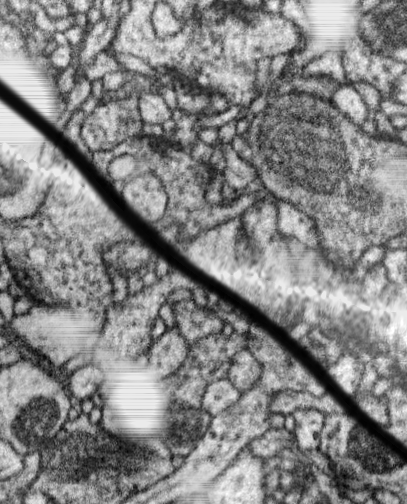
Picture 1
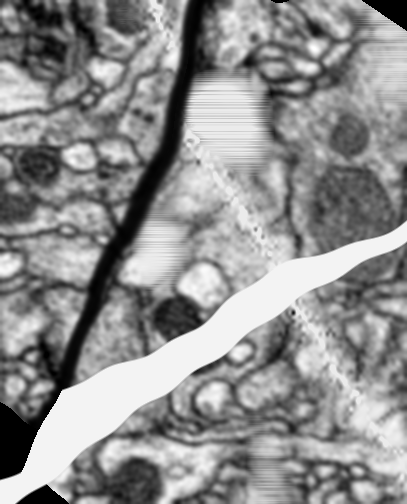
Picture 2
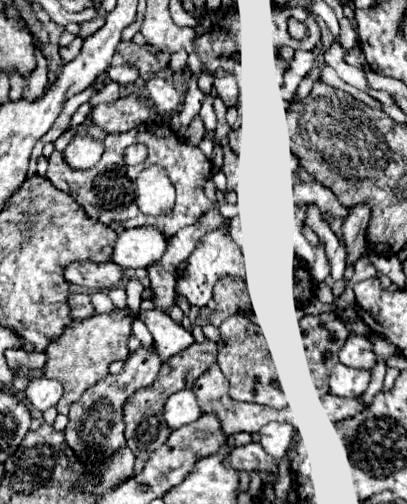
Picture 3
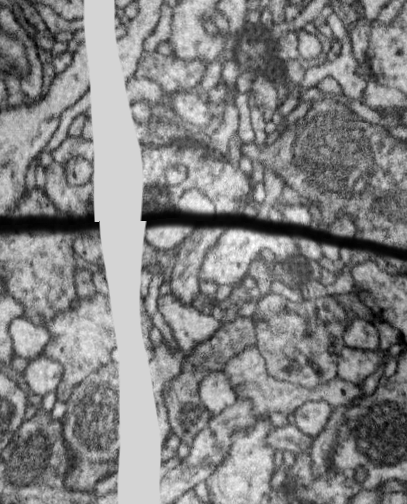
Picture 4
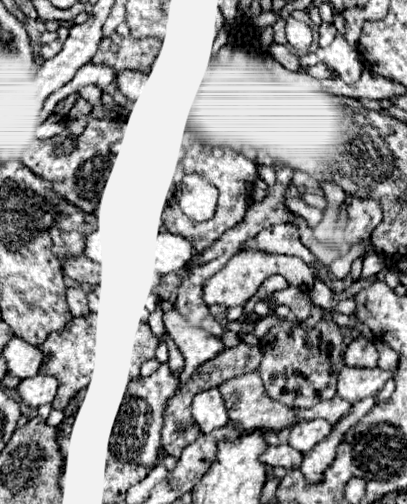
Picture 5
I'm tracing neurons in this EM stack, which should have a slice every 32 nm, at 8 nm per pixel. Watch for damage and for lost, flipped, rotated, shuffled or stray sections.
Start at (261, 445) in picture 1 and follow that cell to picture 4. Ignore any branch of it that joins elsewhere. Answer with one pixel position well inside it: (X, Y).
(287, 438)

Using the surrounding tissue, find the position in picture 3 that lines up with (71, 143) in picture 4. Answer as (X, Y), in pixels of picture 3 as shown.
(76, 129)

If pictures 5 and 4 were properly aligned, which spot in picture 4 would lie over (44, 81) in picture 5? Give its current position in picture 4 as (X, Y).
(56, 97)

